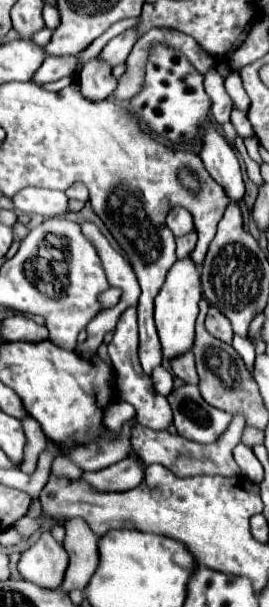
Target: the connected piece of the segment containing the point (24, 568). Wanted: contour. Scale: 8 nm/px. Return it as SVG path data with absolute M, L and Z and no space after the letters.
M46 531L40 539L20 555L18 573L44 589L58 589L68 567L66 549Z

